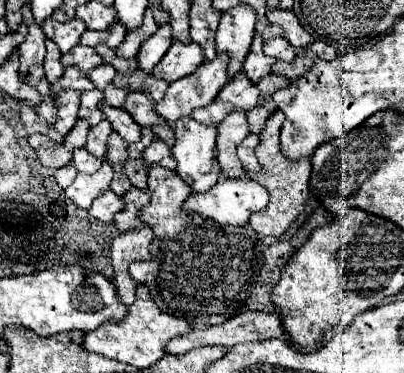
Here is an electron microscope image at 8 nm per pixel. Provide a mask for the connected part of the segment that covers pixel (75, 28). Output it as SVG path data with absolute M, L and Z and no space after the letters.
M47 18L43 22L43 28L45 28L45 36L51 38L53 42L57 42L61 52L69 52L73 46L79 44L79 38L81 38L81 34L85 32L87 26L81 18L73 18L67 24L59 24L57 20Z

